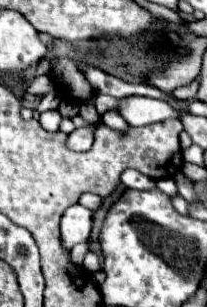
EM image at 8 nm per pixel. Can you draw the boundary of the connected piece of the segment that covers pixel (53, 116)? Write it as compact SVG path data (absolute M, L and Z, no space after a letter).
M58 109L43 112L40 114L39 117L39 122L41 126L49 132L58 131L61 121L62 116L58 112Z

